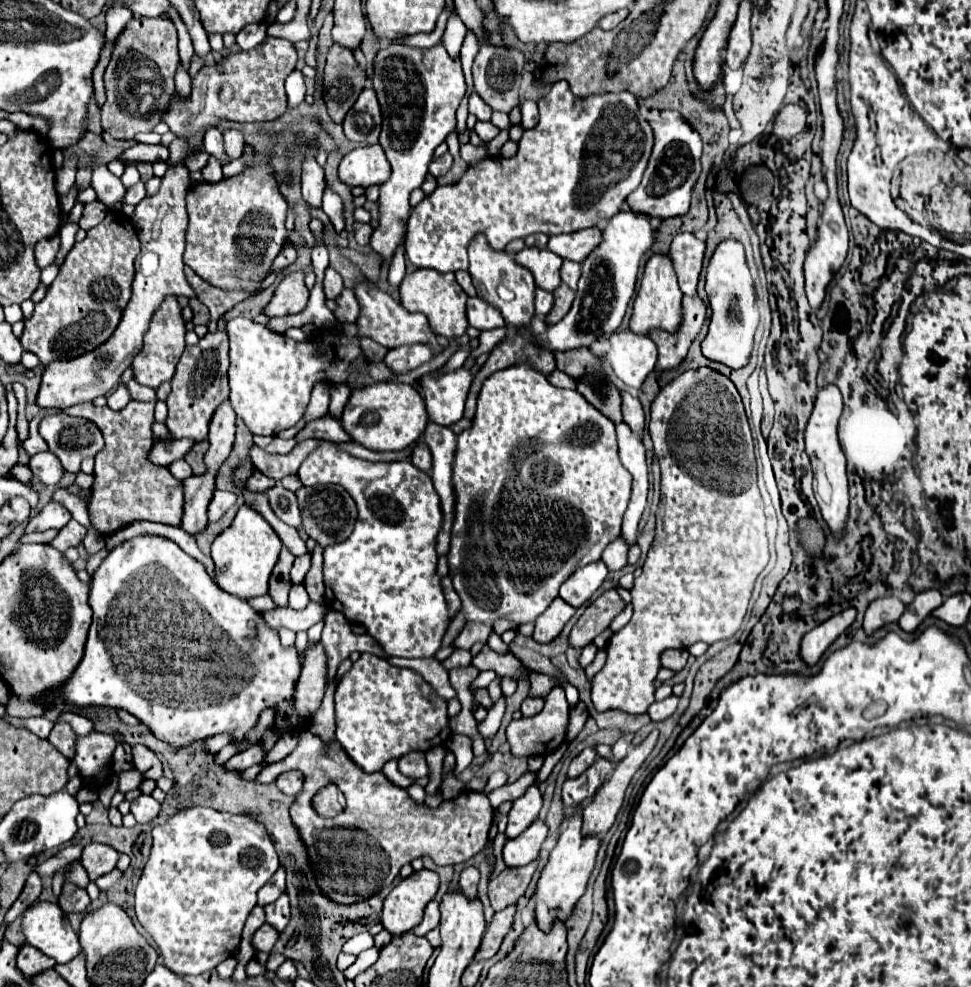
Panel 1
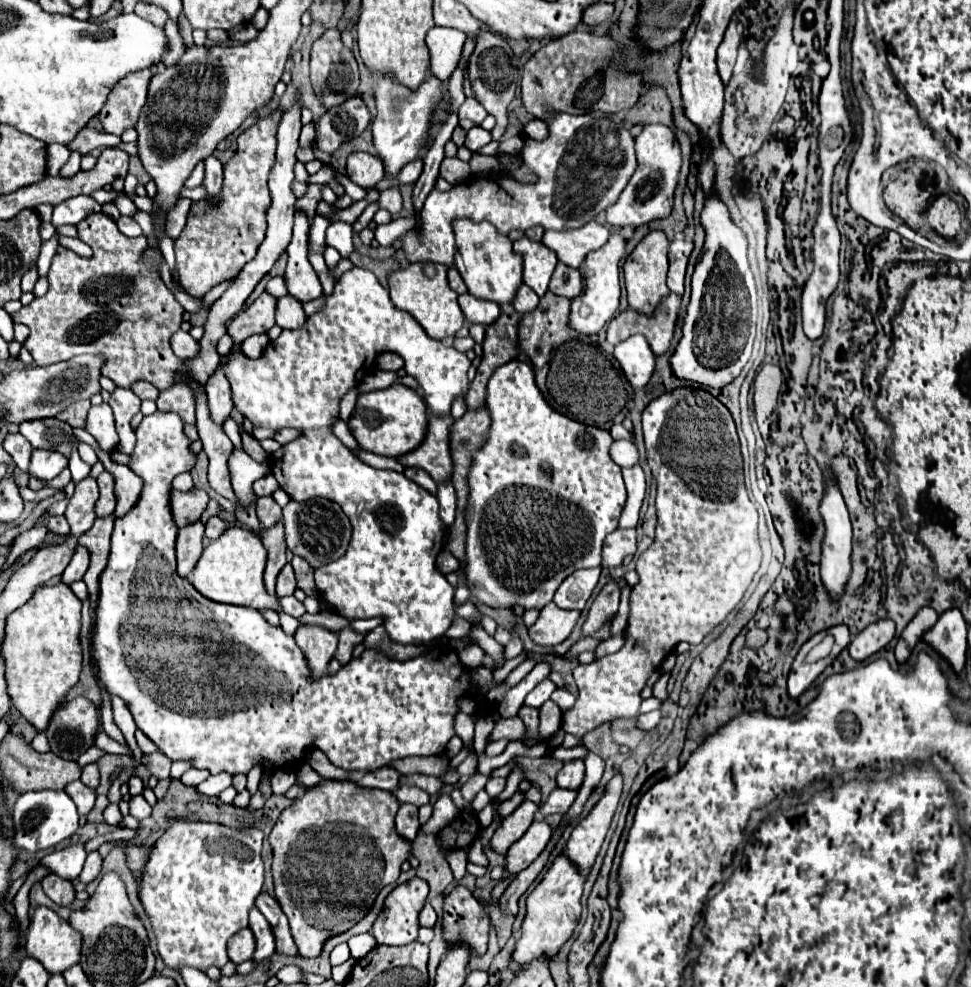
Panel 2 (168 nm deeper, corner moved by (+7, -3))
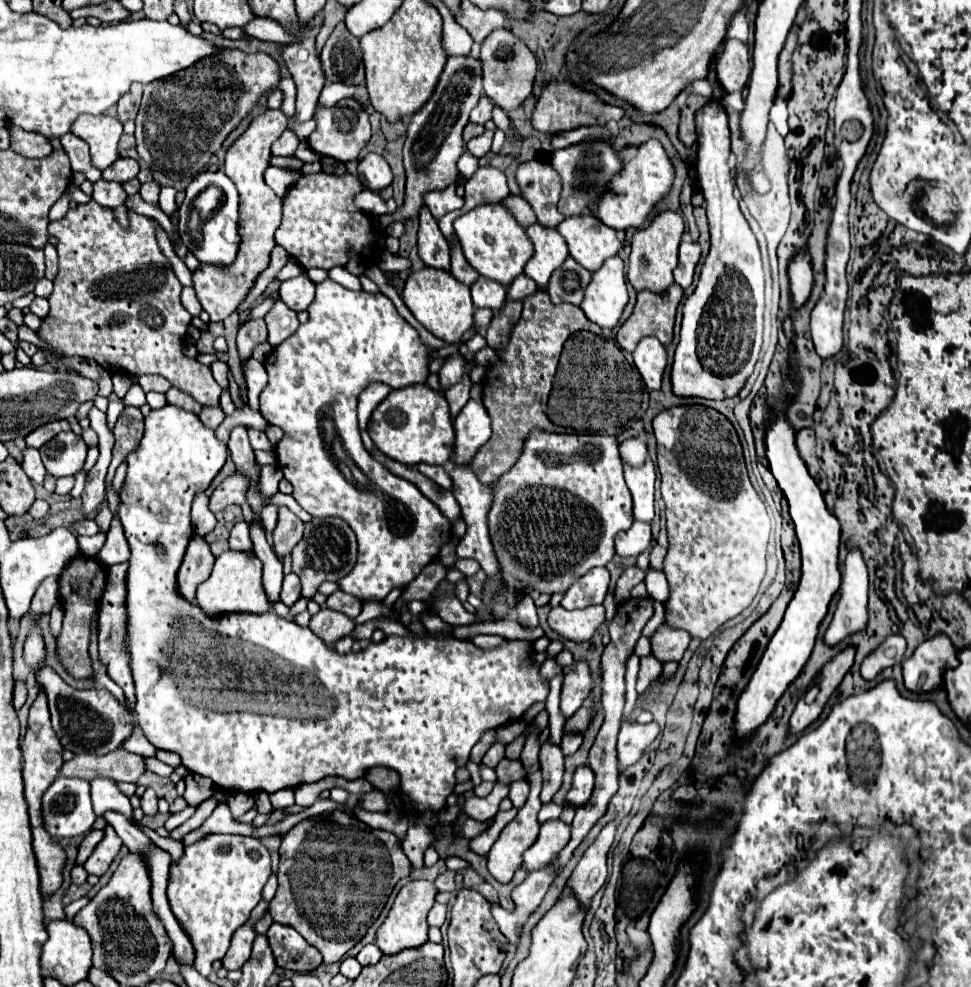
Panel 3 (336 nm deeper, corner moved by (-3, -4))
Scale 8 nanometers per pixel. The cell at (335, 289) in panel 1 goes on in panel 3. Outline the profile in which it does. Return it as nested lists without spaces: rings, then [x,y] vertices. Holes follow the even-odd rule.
[[[302,269],[302,273],[294,279],[288,279],[280,285],[280,299],[294,311],[304,311],[314,301],[316,283],[308,277],[308,271]]]

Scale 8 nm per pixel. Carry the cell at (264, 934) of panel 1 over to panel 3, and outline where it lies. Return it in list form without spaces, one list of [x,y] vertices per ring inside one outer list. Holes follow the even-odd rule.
[[[262,901],[250,915],[250,919],[240,927],[236,929],[236,933],[232,935],[232,943],[230,943],[230,949],[226,953],[226,957],[222,959],[222,965],[232,971],[232,969],[242,969],[242,965],[248,961],[248,957],[252,955],[252,941],[256,939],[256,931],[254,931],[254,925],[262,919],[262,915],[266,913],[268,905]]]

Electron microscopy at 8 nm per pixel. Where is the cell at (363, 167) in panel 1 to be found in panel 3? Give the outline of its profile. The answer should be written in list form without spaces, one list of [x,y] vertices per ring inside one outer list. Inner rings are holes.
[[[368,153],[358,163],[358,177],[366,189],[380,191],[392,183],[392,171],[388,161],[378,153]]]

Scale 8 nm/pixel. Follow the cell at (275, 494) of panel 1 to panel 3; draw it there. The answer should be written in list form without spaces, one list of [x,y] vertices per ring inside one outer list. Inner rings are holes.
[[[266,505],[262,509],[262,525],[264,525],[264,529],[274,531],[276,521],[278,521],[278,507],[276,505]]]

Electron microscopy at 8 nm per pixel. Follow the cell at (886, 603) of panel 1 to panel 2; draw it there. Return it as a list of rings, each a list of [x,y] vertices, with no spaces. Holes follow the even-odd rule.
[[[878,620],[876,624],[870,624],[868,628],[864,628],[848,646],[850,656],[856,662],[864,662],[866,658],[870,658],[872,654],[880,652],[884,646],[890,644],[890,640],[896,634],[896,626],[892,620]]]

